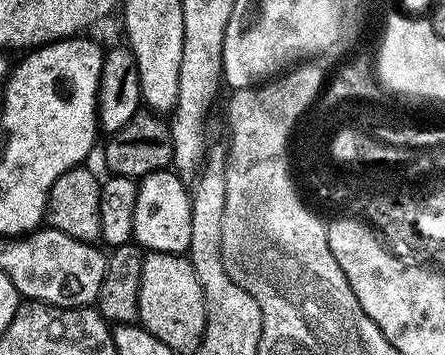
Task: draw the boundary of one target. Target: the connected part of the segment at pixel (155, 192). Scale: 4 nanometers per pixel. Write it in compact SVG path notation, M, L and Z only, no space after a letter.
M164 169L144 175L137 183L137 201L133 205L134 242L144 252L160 251L170 255L181 255L189 249L193 237L193 213L188 184L183 184L174 170Z

